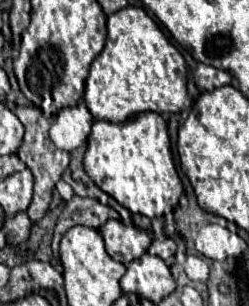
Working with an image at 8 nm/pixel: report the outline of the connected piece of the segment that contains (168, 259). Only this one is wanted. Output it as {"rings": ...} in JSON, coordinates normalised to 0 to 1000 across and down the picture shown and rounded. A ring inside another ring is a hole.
{"rings":[[[659,778],[659,784],[618,784],[594,810],[594,830],[643,837],[667,863],[699,856],[699,824],[707,824],[707,791],[691,778]]]}

